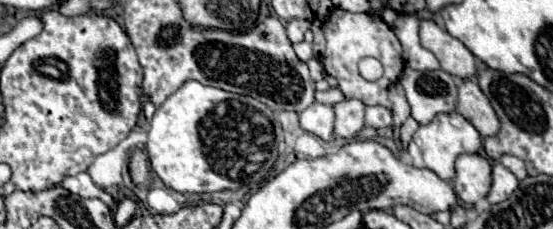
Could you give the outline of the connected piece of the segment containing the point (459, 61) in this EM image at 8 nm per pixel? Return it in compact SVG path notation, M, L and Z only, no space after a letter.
M421 20L419 36L421 36L421 44L435 54L435 58L441 62L441 68L445 72L461 80L477 78L479 72L477 58L463 42L453 38L439 24L435 24L433 20Z

